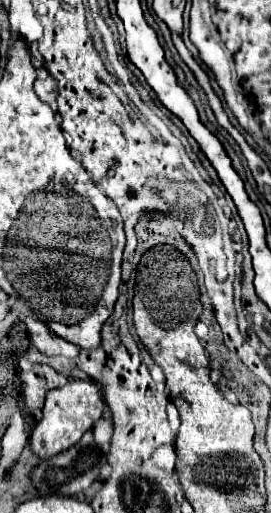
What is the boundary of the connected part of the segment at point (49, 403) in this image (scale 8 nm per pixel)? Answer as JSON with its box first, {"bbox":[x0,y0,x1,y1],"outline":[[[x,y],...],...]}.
{"bbox":[32,381,104,459],"outline":[[[68,381],[64,387],[56,387],[48,391],[46,395],[46,405],[44,405],[44,417],[36,425],[32,433],[32,451],[40,459],[48,459],[70,445],[78,443],[84,431],[92,429],[92,425],[102,417],[104,411],[104,395],[102,395],[102,385],[98,381]]]}

